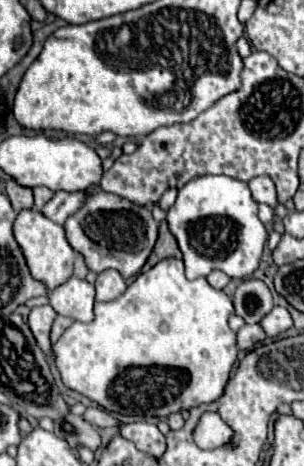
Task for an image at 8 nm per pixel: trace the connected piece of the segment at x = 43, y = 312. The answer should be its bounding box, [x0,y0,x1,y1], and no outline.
[28,304,56,360]

